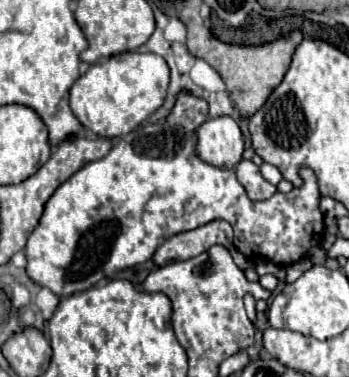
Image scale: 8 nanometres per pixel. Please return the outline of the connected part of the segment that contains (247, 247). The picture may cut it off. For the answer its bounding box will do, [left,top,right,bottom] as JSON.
[24,94,322,298]

